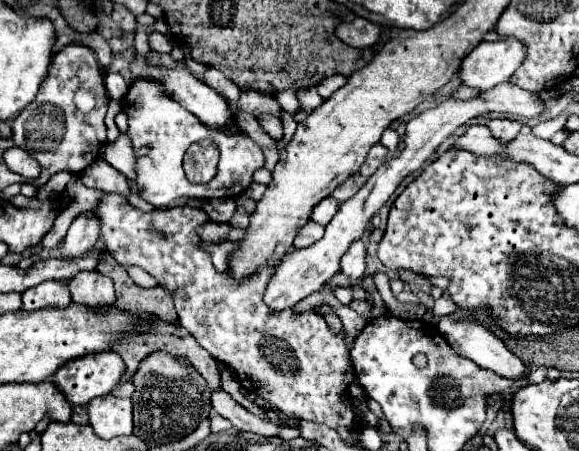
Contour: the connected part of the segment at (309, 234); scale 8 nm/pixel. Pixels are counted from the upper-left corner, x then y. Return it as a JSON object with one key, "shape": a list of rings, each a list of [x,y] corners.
{"shape":[[[307,222],[307,224],[299,230],[293,246],[295,246],[295,248],[307,248],[307,246],[315,244],[317,240],[321,240],[323,234],[325,234],[325,228],[323,228],[321,224],[317,224],[317,222]]]}

